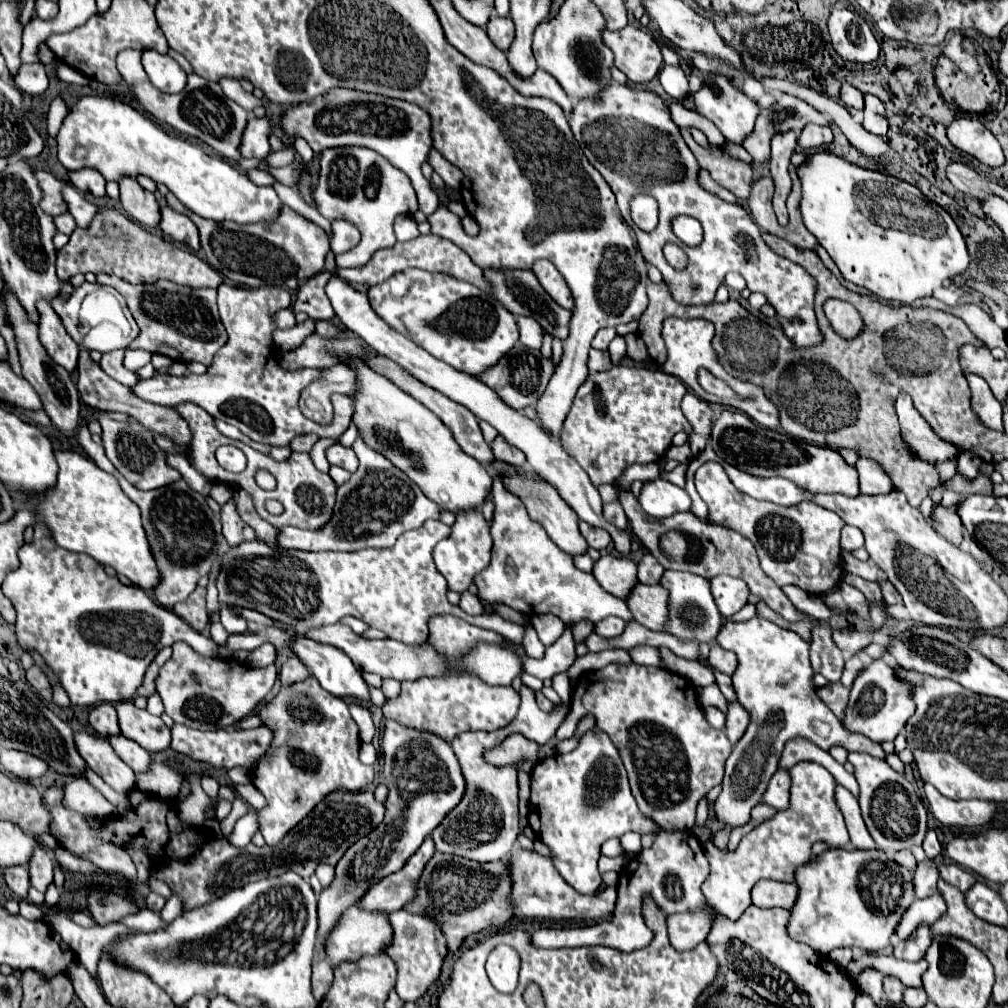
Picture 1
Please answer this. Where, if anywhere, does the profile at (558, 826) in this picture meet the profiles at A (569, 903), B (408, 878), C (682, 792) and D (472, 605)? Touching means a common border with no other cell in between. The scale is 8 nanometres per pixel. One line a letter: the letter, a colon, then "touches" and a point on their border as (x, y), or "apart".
A: touches (569, 883)
B: apart
C: touches (627, 776)
D: apart

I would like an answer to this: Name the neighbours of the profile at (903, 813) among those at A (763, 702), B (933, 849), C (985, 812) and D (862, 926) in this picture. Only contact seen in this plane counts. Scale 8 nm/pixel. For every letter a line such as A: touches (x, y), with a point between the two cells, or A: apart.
A: touches (869, 754)
B: touches (924, 834)
C: touches (925, 804)
D: touches (882, 849)

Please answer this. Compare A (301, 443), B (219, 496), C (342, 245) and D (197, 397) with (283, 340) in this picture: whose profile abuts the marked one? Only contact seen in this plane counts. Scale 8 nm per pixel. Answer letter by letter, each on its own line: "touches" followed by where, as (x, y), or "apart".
A: apart
B: apart
C: apart
D: touches (272, 342)

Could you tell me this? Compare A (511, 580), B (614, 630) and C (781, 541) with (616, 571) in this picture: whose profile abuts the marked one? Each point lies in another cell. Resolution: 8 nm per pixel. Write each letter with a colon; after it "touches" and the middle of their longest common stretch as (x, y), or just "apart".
A: touches (604, 588)
B: apart
C: apart

